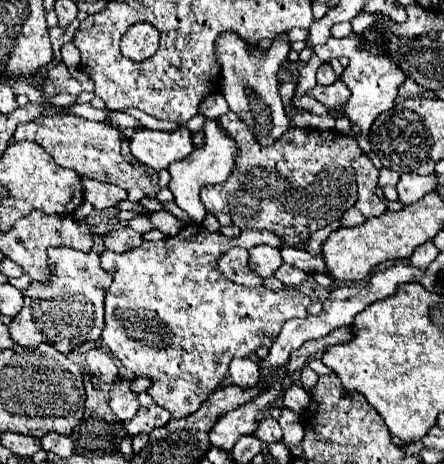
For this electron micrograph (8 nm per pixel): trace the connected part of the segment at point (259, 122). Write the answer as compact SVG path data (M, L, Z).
M231 33L221 35L217 39L217 55L219 61L223 63L223 71L221 71L223 95L231 111L239 115L239 119L249 127L257 143L261 143L263 147L273 145L293 127L285 115L277 85L277 71L285 63L289 51L291 51L291 43L287 39L287 33L279 33L269 51L261 51L257 47L253 47L253 51L247 51L247 43L243 43L239 35L231 35Z

